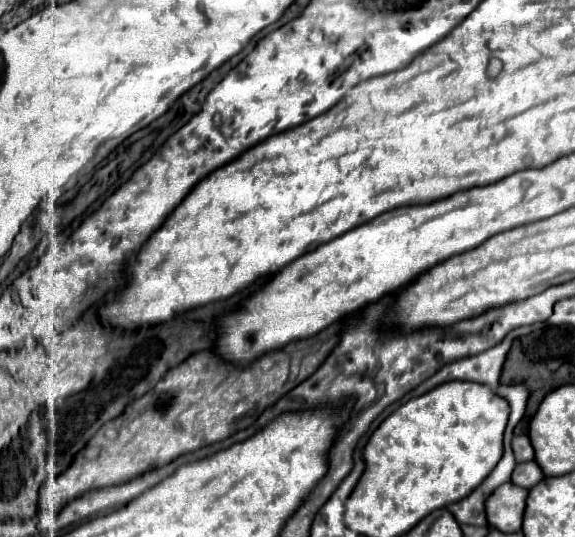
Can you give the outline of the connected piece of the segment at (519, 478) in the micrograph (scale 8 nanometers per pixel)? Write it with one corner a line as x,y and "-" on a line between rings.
529,461
529,463
519,463
519,467
513,471
513,483
523,487
523,489
531,489
535,487
541,479
545,479
545,473
543,469
535,463
535,461

